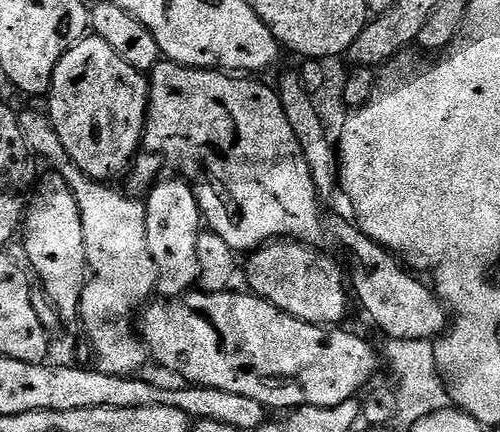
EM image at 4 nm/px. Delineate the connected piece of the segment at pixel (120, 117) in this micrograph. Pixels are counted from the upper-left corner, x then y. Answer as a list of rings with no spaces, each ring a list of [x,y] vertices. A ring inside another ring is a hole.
[[[93,33],[74,43],[61,57],[57,69],[53,73],[51,90],[46,96],[47,111],[51,114],[51,127],[63,146],[62,154],[96,181],[115,181],[119,174],[132,166],[143,142],[143,126],[147,123],[147,100],[149,98],[149,79],[146,74],[133,65],[121,61],[113,48],[105,45]]]

